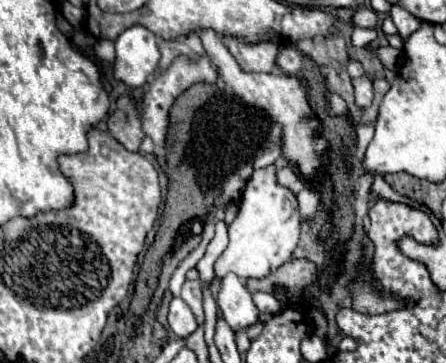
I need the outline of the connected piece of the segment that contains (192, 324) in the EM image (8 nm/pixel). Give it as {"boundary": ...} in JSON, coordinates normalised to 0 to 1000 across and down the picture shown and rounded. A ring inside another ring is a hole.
{"boundary":[[[390,821],[377,848],[377,898],[399,931],[417,931],[439,909],[439,876],[408,821]]]}

